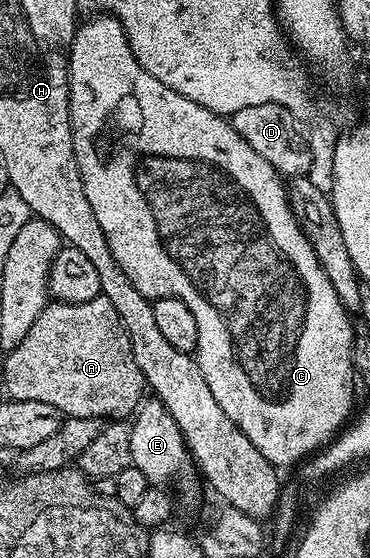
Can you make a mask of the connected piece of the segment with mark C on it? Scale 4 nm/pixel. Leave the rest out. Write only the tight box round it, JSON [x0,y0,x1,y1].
[68,17,353,467]

